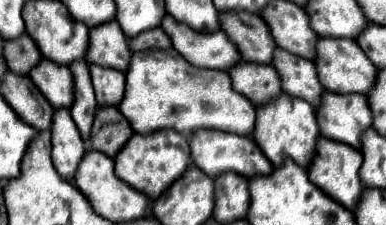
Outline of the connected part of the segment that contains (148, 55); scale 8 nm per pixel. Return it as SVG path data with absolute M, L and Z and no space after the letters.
M145 50L133 54L125 98L119 104L119 110L137 134L173 128L185 136L191 136L197 130L221 130L251 136L257 112L249 98L233 90L227 72L197 68L175 50Z

